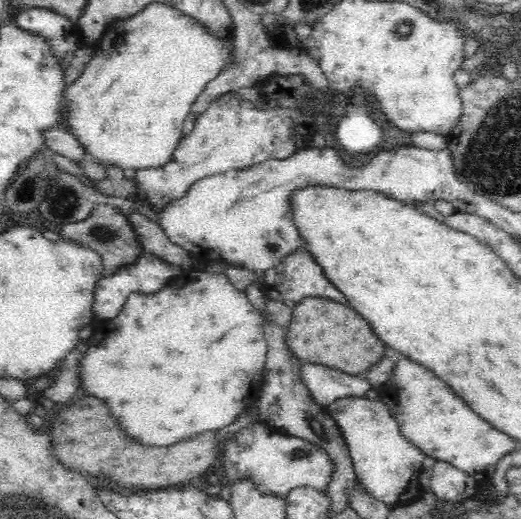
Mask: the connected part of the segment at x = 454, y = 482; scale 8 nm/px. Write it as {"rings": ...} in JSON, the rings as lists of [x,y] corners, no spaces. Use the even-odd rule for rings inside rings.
{"rings":[[[436,461],[431,468],[430,491],[442,501],[463,501],[474,497],[478,490],[476,479],[463,470],[448,464]]]}

